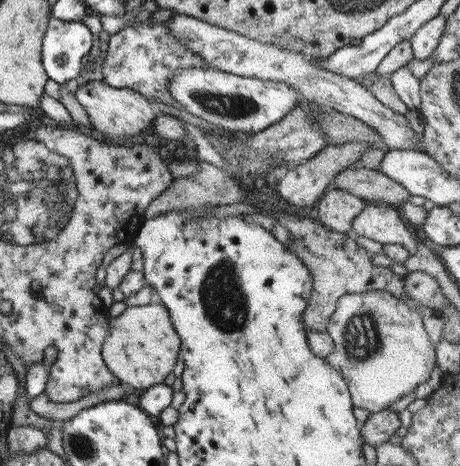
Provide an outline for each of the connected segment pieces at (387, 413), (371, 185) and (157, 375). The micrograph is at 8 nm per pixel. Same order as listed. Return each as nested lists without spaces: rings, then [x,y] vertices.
[[[391,408],[372,413],[361,426],[363,443],[368,443],[377,448],[389,440],[396,430],[402,426],[399,416],[400,413],[393,412]]]
[[[366,166],[340,171],[331,188],[348,191],[368,202],[397,207],[408,202],[411,195],[400,183]]]
[[[161,301],[127,307],[110,321],[109,333],[101,348],[106,366],[126,386],[150,389],[164,382],[179,361],[181,338],[171,323],[169,312]]]

